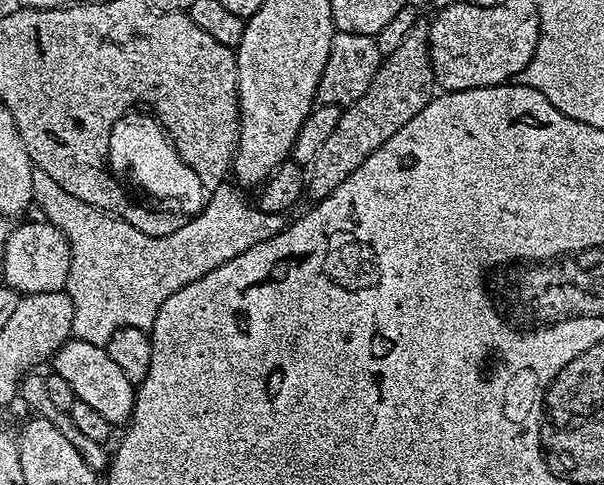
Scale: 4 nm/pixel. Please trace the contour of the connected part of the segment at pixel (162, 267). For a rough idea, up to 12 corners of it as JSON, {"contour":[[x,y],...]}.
{"contour":[[32,170],[70,243],[72,337],[151,330],[162,303],[287,228],[233,184],[170,235]]}

